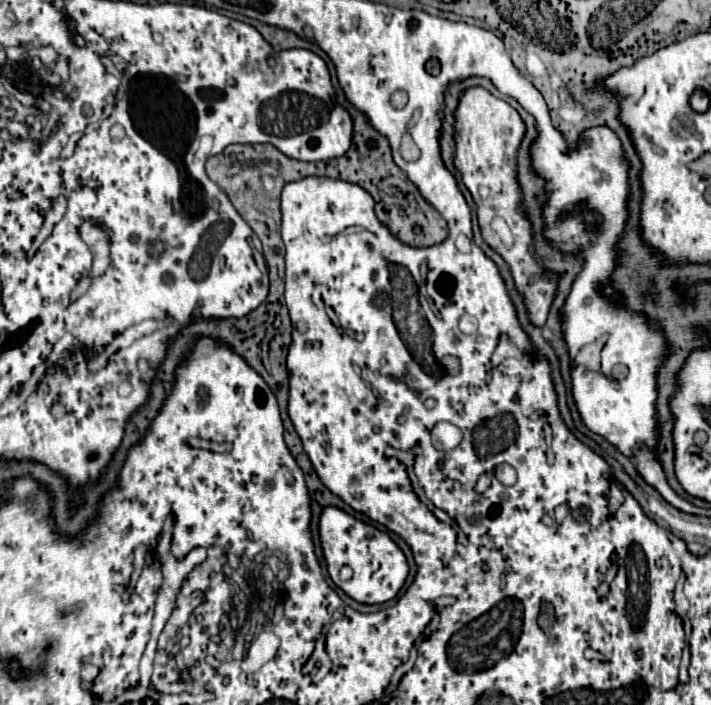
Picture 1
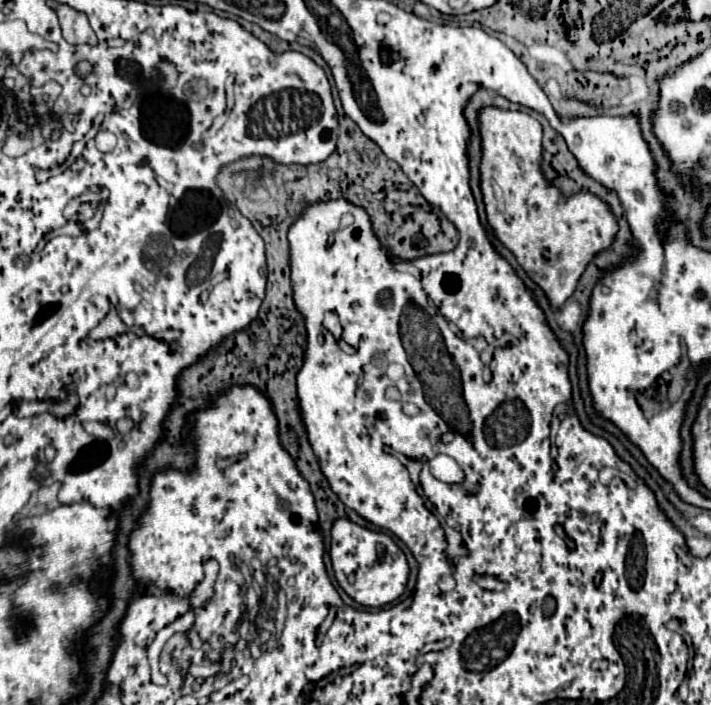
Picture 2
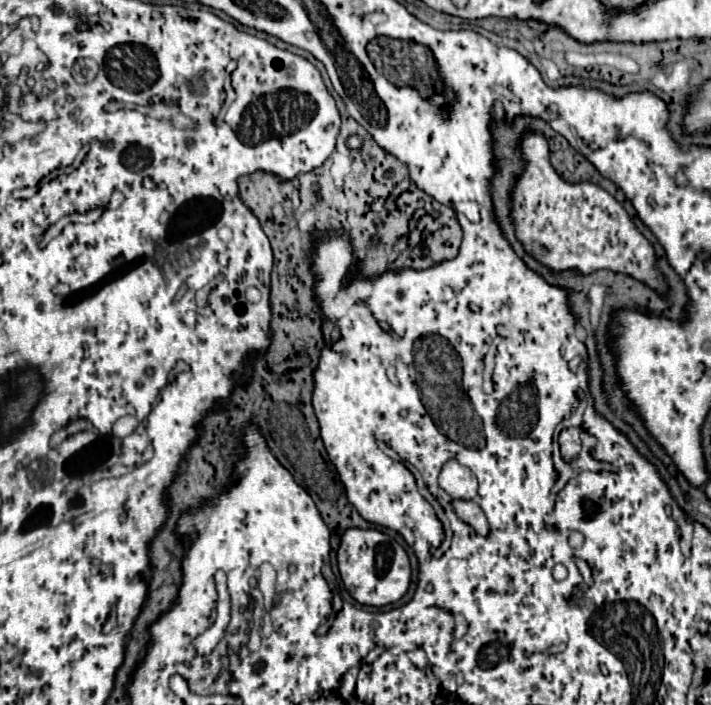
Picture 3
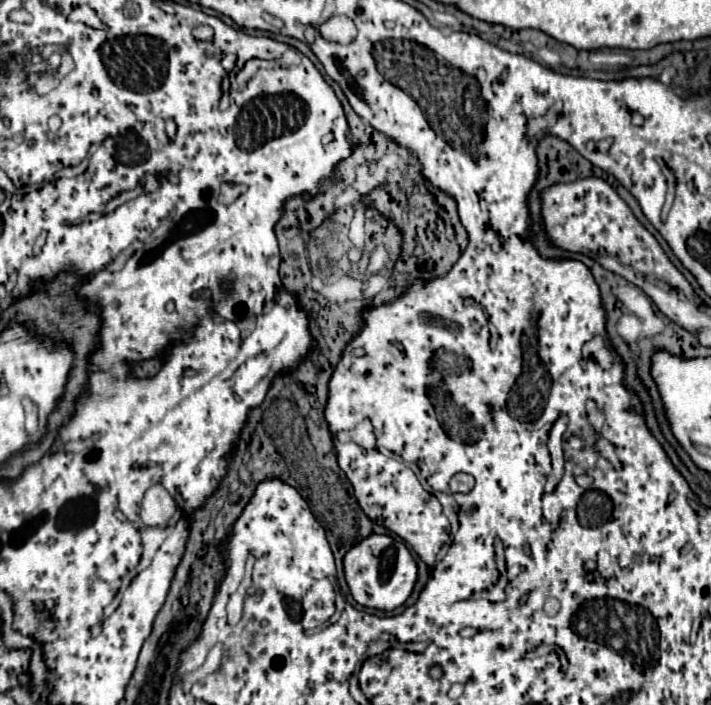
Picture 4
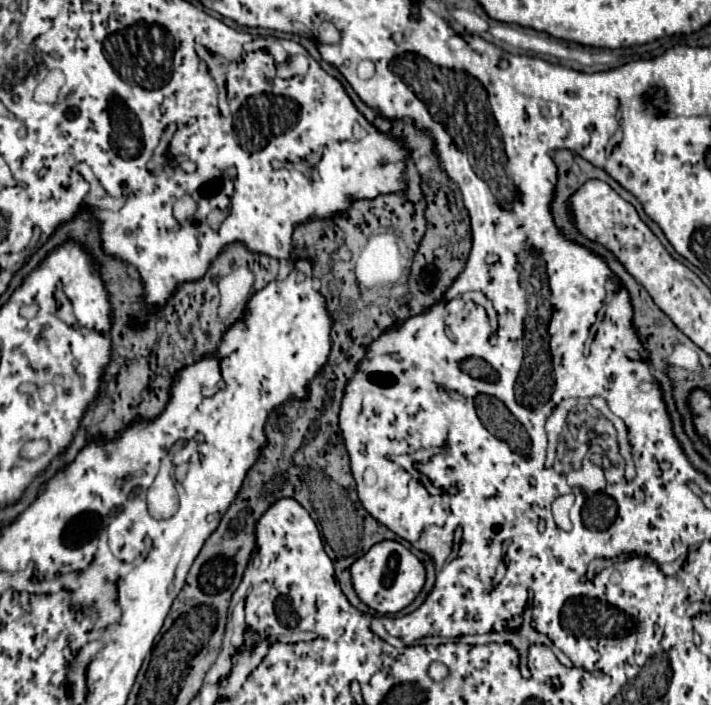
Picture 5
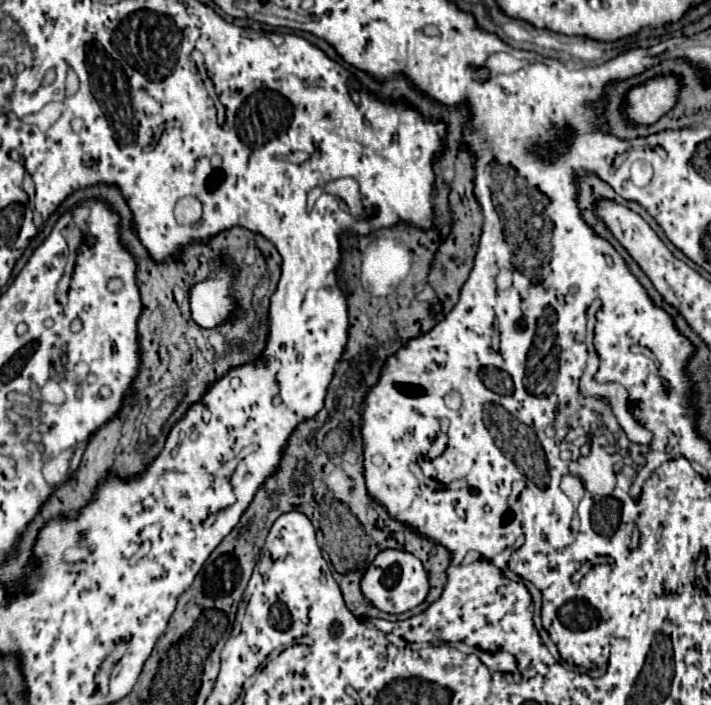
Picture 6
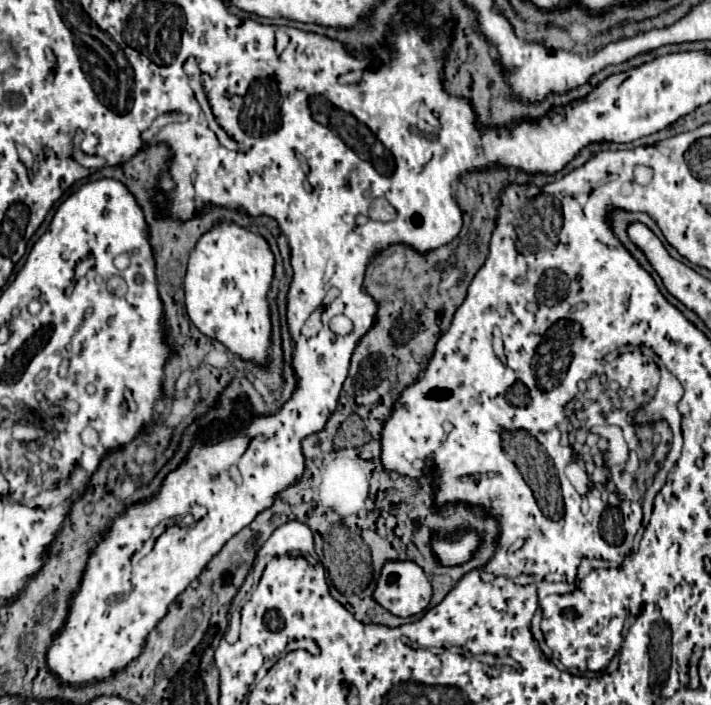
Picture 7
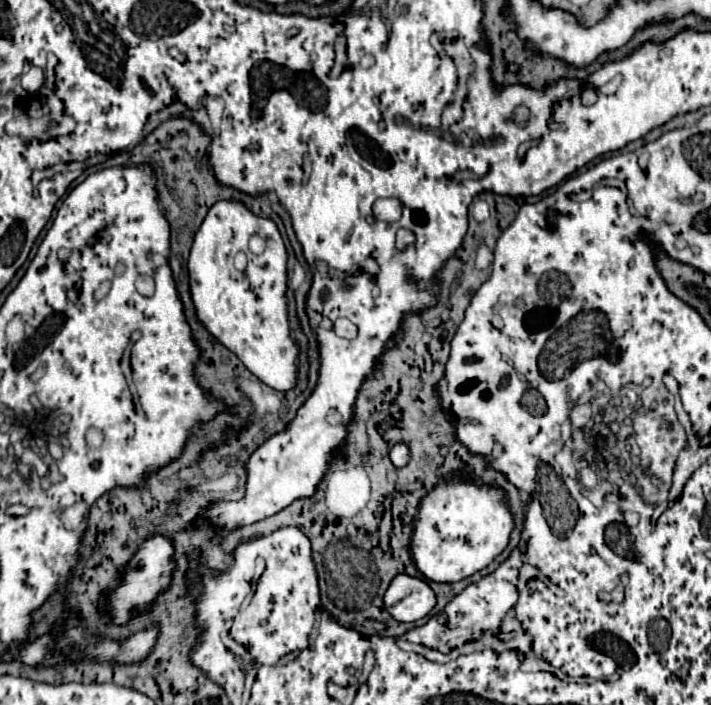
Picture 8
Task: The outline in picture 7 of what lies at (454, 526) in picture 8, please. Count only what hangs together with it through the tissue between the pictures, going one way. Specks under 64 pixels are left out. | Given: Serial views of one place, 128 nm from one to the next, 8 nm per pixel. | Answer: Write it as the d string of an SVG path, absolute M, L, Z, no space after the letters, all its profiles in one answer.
M470 530L470 532L456 532L452 538L434 538L432 546L434 552L444 566L456 566L472 558L480 542L480 536Z

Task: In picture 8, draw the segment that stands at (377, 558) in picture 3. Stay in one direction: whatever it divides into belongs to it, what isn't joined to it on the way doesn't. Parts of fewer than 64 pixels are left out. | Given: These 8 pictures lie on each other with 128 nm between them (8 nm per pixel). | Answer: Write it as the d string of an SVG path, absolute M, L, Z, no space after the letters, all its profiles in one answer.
M396 574L384 594L384 606L398 622L416 622L424 618L436 604L434 590L426 580Z

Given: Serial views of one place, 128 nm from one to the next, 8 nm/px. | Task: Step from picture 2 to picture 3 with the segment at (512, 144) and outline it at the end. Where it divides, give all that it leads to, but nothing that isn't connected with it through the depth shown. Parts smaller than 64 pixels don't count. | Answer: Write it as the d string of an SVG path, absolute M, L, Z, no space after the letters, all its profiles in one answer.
M524 130L518 148L524 170L516 178L510 216L514 220L516 238L522 242L526 254L554 272L578 270L586 276L600 268L610 268L630 274L658 292L668 290L664 276L654 268L654 248L636 230L614 196L590 182L564 182L548 162L548 142L542 134Z

